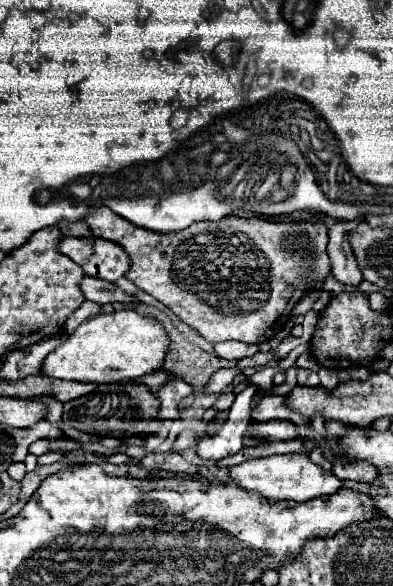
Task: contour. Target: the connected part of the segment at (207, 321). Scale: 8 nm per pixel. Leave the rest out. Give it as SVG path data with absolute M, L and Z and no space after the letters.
M97 208L97 210L89 210L85 214L85 222L91 230L93 236L103 238L103 240L111 240L115 244L119 244L131 258L131 266L125 272L125 278L129 278L137 288L145 290L147 294L151 294L153 298L157 298L163 306L167 306L179 320L183 320L185 324L189 324L191 328L199 330L203 334L203 338L209 344L217 344L217 342L227 342L227 340L237 340L237 342L245 342L245 344L259 344L265 342L269 338L273 338L289 320L293 306L309 292L313 290L323 290L323 282L331 272L331 262L327 256L327 226L321 220L301 220L301 222L269 222L263 218L239 218L239 216L227 216L221 222L197 222L191 228L185 228L181 232L169 232L169 234L157 234L153 230L145 230L139 226L133 226L131 222L125 222L125 218L113 214L113 210L109 208Z

